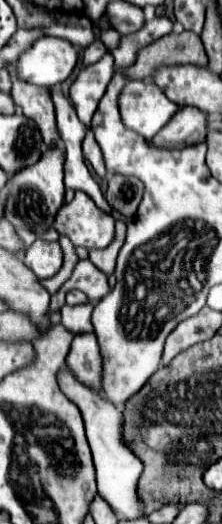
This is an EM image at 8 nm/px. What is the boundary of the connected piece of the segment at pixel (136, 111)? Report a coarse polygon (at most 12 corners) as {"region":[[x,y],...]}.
{"region":[[128,80],[124,126],[146,140],[178,110],[152,80]]}

